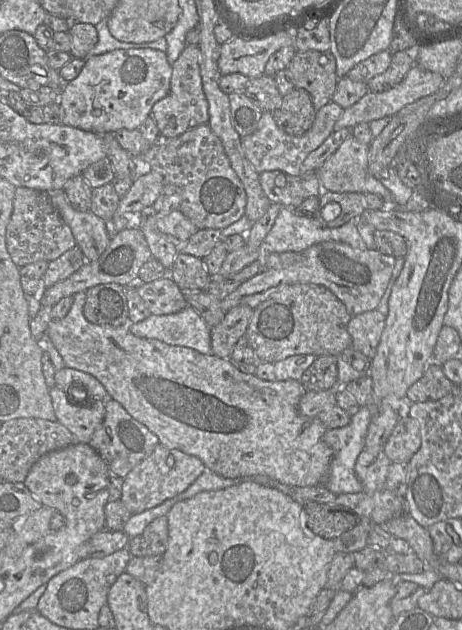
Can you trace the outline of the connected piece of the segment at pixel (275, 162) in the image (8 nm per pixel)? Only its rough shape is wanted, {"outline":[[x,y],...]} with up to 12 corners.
{"outline":[[332,100],[318,109],[301,136],[280,129],[263,112],[241,137],[259,174],[302,177],[301,165],[334,131],[343,113]]}

